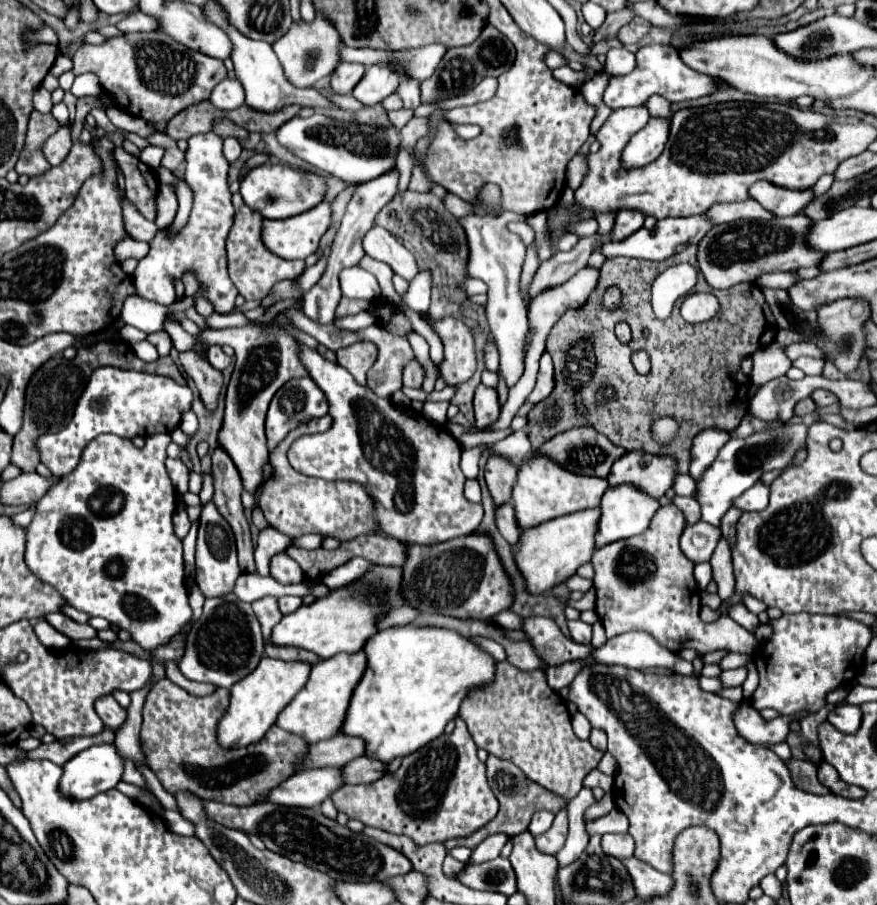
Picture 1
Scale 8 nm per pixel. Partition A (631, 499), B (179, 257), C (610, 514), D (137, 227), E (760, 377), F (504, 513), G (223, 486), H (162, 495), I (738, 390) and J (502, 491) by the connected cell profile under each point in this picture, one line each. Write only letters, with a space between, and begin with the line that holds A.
A C
B
D
E
F
G
H
I
J

